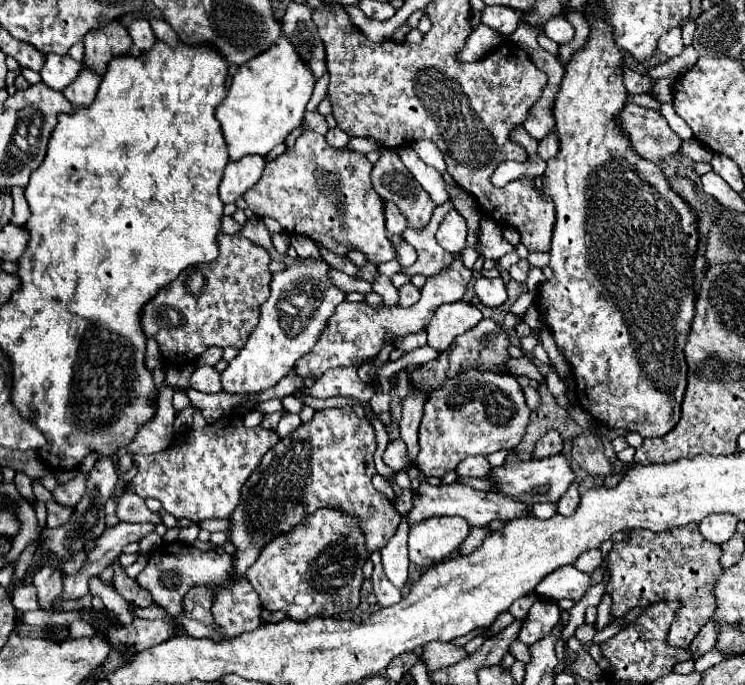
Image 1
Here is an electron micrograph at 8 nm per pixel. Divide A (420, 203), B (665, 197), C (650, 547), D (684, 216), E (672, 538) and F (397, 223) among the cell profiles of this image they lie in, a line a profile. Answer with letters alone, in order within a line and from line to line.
A
B D
C E
F

